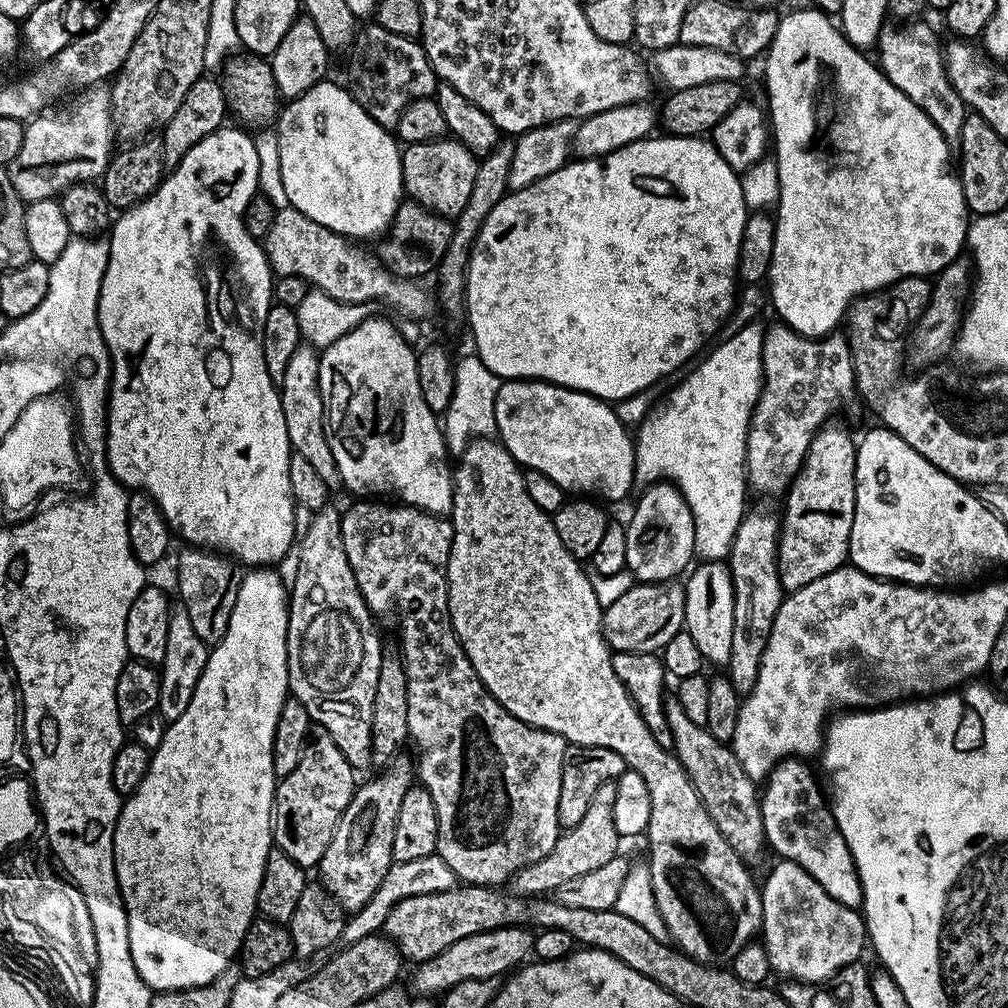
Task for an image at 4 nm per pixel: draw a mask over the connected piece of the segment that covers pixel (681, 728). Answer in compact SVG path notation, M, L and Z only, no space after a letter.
M675 698L664 701L664 713L666 722L670 726L672 735L671 751L678 758L678 762L686 770L698 798L706 806L714 826L730 842L734 854L738 854L741 860L753 862L766 852L764 838L764 819L760 813L761 793L758 791L757 781L752 780L742 770L742 762L732 753L731 747L707 732L702 724L696 724L682 710L682 702Z

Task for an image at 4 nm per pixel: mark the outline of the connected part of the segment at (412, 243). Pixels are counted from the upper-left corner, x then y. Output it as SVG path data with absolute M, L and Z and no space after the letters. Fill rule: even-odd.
M401 199L398 210L392 219L392 227L379 241L378 259L384 267L389 268L393 276L407 280L419 281L420 276L430 277L437 271L440 260L446 254L453 232L453 221L447 216L439 216L426 210L414 199Z

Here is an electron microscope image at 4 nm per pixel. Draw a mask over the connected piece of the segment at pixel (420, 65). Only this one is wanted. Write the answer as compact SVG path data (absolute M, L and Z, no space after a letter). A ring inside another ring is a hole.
M368 23L357 31L350 45L352 61L348 64L346 84L358 106L362 106L374 122L392 130L410 102L435 97L438 77L419 39L390 34L381 24Z

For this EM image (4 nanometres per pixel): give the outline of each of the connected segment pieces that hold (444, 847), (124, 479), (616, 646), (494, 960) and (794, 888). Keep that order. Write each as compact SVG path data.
M352 504L343 509L340 521L342 522L342 546L346 550L346 558L350 562L350 570L354 570L354 578L358 582L358 590L364 595L364 601L373 614L388 612L392 603L397 600L404 607L404 617L401 618L400 640L398 647L400 659L404 662L406 672L406 702L408 703L408 735L411 743L420 744L420 760L415 765L414 772L419 783L434 798L434 810L438 814L438 842L435 855L450 866L456 875L457 881L468 886L500 886L503 882L511 881L512 875L526 866L536 864L550 850L554 850L554 842L562 831L558 822L558 790L562 790L562 762L564 761L565 740L558 734L547 732L541 728L530 726L514 714L507 712L499 702L486 690L486 686L478 678L470 658L464 653L464 647L456 639L456 632L452 629L452 619L448 616L448 559L452 553L452 522L444 516L433 516L420 508L399 506L391 508L388 504Z
M221 126L216 131L201 139L197 145L182 158L176 168L171 169L165 175L164 179L154 190L154 194L150 194L140 204L134 205L133 208L121 211L115 217L114 223L110 228L112 237L106 240L108 246L108 265L106 266L106 274L102 278L102 290L98 298L98 322L100 323L100 333L104 339L105 346L108 347L108 356L112 360L112 381L108 383L108 469L113 476L124 485L128 490L143 490L149 496L154 498L154 502L162 510L164 520L168 524L169 529L173 533L176 532L192 546L199 546L209 550L219 550L221 553L227 554L229 557L235 558L241 565L252 564L248 566L276 566L280 563L285 555L291 550L294 543L294 518L297 503L292 498L290 490L290 458L292 457L292 443L286 434L286 418L282 414L282 402L280 401L280 393L278 391L277 381L270 378L270 374L266 370L266 358L262 354L262 326L266 322L266 314L268 309L272 307L273 301L273 283L274 273L268 264L268 259L264 253L261 241L254 239L251 234L244 228L244 212L252 202L253 196L257 195L260 179L258 178L258 150L256 149L256 141L243 127L228 128Z
M677 579L636 582L614 602L603 605L600 629L613 652L659 653L675 634L683 631L685 588Z
M505 925L494 931L467 936L447 947L442 954L421 961L415 967L417 970L412 982L415 988L424 994L440 994L453 988L458 982L469 981L470 978L497 979L501 977L500 974L505 975L513 968L519 967L529 957L534 940L533 931L523 925Z
M782 859L775 863L760 888L764 919L762 943L770 958L770 966L777 977L784 976L780 978L801 984L823 985L841 968L857 963L863 957L860 956L864 944L866 948L863 915L855 908L842 906L842 902L834 902L834 898L830 898L830 894L802 870L802 866Z

